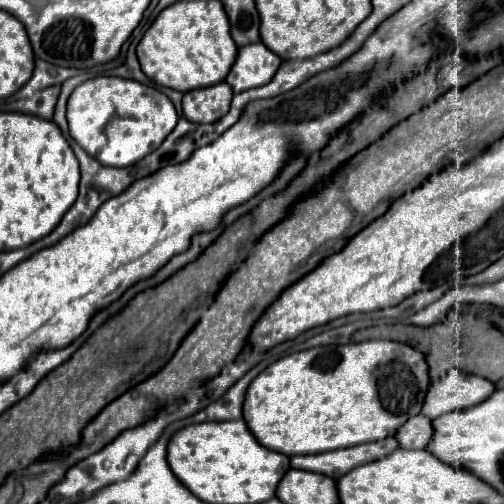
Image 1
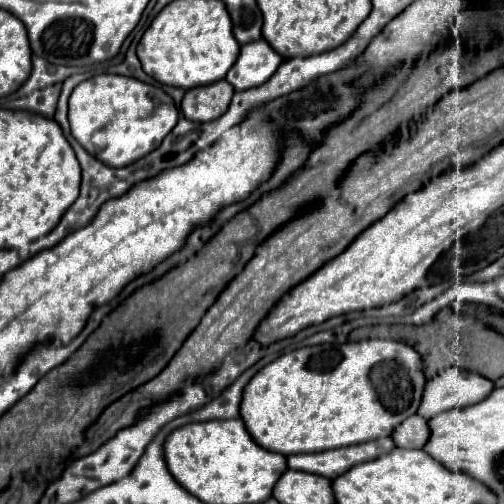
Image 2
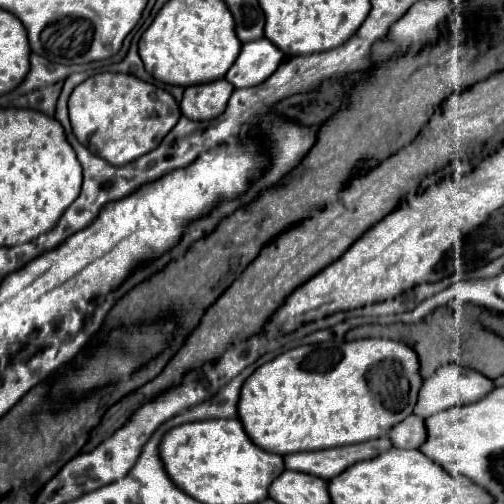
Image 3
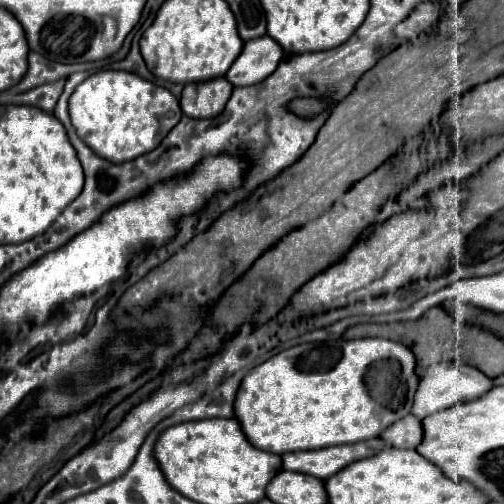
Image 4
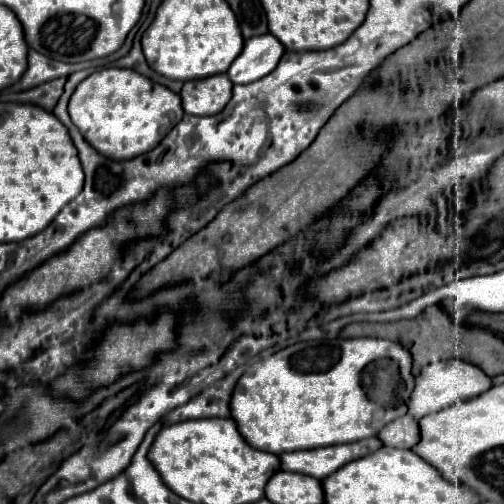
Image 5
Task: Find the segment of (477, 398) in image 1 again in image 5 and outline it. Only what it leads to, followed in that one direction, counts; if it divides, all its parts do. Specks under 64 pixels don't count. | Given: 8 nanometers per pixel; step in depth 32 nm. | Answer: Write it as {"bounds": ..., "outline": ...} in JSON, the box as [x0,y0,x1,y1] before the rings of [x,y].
{"bounds":[408,358,492,418],"outline":[[[452,358],[446,362],[432,362],[420,370],[416,376],[416,390],[412,390],[412,400],[408,402],[408,414],[422,418],[426,414],[444,410],[452,406],[456,400],[470,400],[480,396],[492,386],[492,380],[474,364],[464,362],[460,358]]]}

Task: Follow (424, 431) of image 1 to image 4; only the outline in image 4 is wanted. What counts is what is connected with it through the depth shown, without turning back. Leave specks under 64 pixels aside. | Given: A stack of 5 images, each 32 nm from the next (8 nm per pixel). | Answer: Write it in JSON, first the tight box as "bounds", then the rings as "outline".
{"bounds":[380,414,422,448],"outline":[[[408,414],[404,416],[404,420],[390,424],[380,438],[394,448],[416,448],[422,442],[422,422],[416,416]]]}

